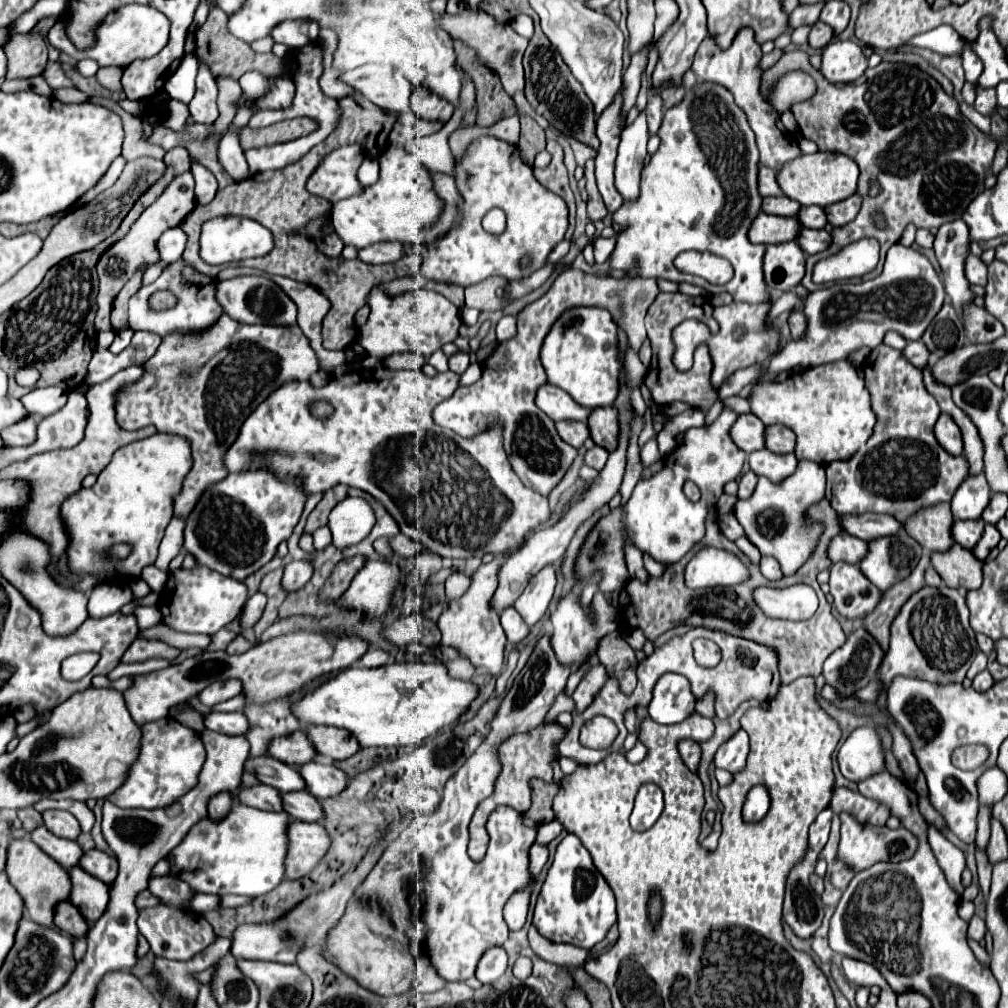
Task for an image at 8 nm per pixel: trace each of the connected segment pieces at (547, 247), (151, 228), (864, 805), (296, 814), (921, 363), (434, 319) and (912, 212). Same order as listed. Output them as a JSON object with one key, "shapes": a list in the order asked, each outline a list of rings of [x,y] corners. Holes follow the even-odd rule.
{"shapes":[[[[479,136],[477,140],[473,140],[467,146],[467,150],[463,152],[461,158],[455,158],[455,176],[453,178],[455,178],[457,190],[463,198],[463,202],[459,206],[461,220],[455,228],[451,228],[447,234],[443,234],[439,240],[429,244],[427,250],[421,252],[421,260],[423,260],[421,274],[427,280],[459,284],[459,286],[471,286],[489,276],[505,276],[507,280],[523,280],[547,264],[547,256],[563,240],[563,236],[569,228],[569,210],[557,194],[549,192],[545,186],[539,184],[539,180],[533,174],[533,168],[521,160],[517,146],[509,146],[493,136]],[[491,208],[501,208],[507,214],[509,228],[505,228],[503,234],[489,234],[481,226],[483,216]],[[525,254],[531,256],[531,266],[519,268],[519,260]]],[[[186,172],[177,176],[171,184],[169,184],[169,190],[165,190],[157,202],[153,202],[141,216],[139,220],[131,226],[129,234],[125,238],[121,238],[119,242],[115,242],[99,260],[97,264],[97,272],[99,272],[99,294],[97,294],[97,318],[95,318],[95,328],[97,332],[101,330],[111,330],[111,306],[113,306],[113,300],[115,296],[121,292],[123,284],[131,278],[131,274],[135,272],[135,268],[143,262],[157,262],[159,260],[159,252],[157,252],[157,240],[159,236],[169,230],[169,228],[175,228],[179,226],[195,208],[195,194],[194,194],[195,182],[191,172]]],[[[837,788],[831,798],[831,808],[835,812],[849,812],[861,824],[885,824],[889,818],[889,810],[869,798],[863,798],[859,790]]],[[[307,790],[287,792],[287,794],[281,794],[281,798],[283,798],[283,810],[295,820],[321,822],[321,818],[325,818],[325,812],[321,810],[319,800],[313,798]]],[[[915,340],[915,342],[909,342],[907,346],[905,346],[905,350],[903,350],[903,354],[909,358],[909,362],[913,362],[915,366],[919,366],[919,368],[925,368],[927,364],[929,364],[929,350],[927,350],[927,346],[925,346],[925,342],[923,340]]],[[[383,284],[373,286],[369,294],[369,322],[359,328],[357,342],[365,348],[367,354],[377,356],[379,360],[387,358],[393,352],[415,352],[429,358],[445,342],[453,342],[459,336],[461,316],[459,308],[447,298],[433,290],[411,290],[405,294],[389,296],[383,290]]],[[[789,50],[783,58],[763,74],[761,94],[767,96],[769,86],[785,72],[801,68],[813,74],[817,82],[817,94],[791,108],[799,130],[805,138],[815,140],[819,150],[841,152],[851,156],[861,170],[857,192],[865,198],[871,182],[881,186],[877,198],[863,200],[857,218],[841,228],[833,230],[833,244],[829,250],[815,256],[807,256],[807,274],[803,286],[813,292],[819,290],[813,282],[813,266],[843,250],[847,244],[861,238],[877,238],[881,242],[881,262],[867,274],[875,278],[881,274],[885,252],[901,238],[905,226],[913,222],[917,228],[939,228],[945,222],[961,218],[969,202],[981,192],[985,174],[993,164],[993,154],[997,142],[977,130],[961,112],[953,96],[947,96],[943,88],[923,70],[909,64],[889,64],[881,62],[877,68],[867,68],[867,72],[847,84],[827,82],[818,69],[809,62],[805,50]],[[881,212],[887,226],[879,228],[875,214]]]]}

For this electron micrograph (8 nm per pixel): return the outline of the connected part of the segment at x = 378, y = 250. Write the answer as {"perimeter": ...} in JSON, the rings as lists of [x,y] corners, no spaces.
{"perimeter":[[[379,242],[373,244],[369,248],[361,248],[359,250],[359,260],[369,262],[369,264],[387,264],[387,262],[395,262],[401,256],[405,256],[405,244],[399,242]]]}

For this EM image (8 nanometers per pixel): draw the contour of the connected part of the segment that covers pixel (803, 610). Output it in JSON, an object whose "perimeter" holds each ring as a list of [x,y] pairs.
{"perimeter":[[[757,588],[753,590],[753,600],[761,612],[769,618],[787,618],[787,620],[807,620],[817,610],[817,594],[813,588]]]}

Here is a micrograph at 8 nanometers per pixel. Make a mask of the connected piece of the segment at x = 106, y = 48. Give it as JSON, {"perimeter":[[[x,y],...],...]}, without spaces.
{"perimeter":[[[129,4],[129,6],[123,6],[115,12],[111,12],[97,28],[97,46],[87,50],[87,52],[81,52],[77,50],[67,34],[65,34],[65,28],[63,24],[59,26],[53,26],[47,34],[47,40],[53,48],[57,48],[59,52],[65,52],[69,54],[71,58],[75,60],[83,60],[83,58],[93,58],[99,62],[99,66],[119,66],[119,68],[127,68],[133,60],[141,58],[153,58],[159,50],[165,48],[167,40],[169,40],[169,18],[165,14],[161,14],[157,8],[153,6],[143,6],[143,4]]]}

